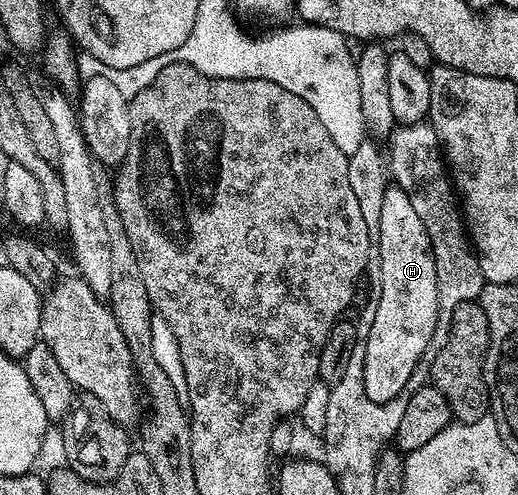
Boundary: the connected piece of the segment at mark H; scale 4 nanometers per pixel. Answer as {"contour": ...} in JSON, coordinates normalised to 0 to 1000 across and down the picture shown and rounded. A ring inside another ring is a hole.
{"contour":[[[786,402],[786,428],[778,440],[759,444],[747,432],[766,428],[737,428],[728,436],[728,465],[736,473],[736,491],[724,497],[724,537],[728,529],[728,570],[736,576],[736,596],[728,610],[718,612],[722,651],[707,687],[707,719],[701,729],[701,778],[708,806],[728,818],[759,810],[778,792],[778,776],[801,752],[801,735],[809,735],[809,719],[817,719],[824,695],[832,695],[832,679],[844,661],[847,630],[847,598],[844,596],[844,560],[840,558],[840,517],[828,501],[824,461],[817,461],[817,444],[793,420],[793,404]]]}

